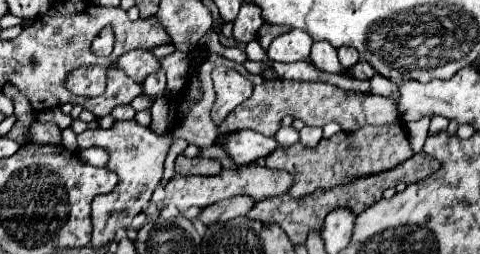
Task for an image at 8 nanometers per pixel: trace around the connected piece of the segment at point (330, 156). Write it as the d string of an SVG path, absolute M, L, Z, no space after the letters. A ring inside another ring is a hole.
M400 123L382 125L382 127L362 127L356 133L336 133L328 139L322 139L316 147L306 145L290 145L280 147L272 155L264 159L264 165L270 169L288 171L294 177L294 185L290 189L292 197L304 197L320 189L338 187L340 183L348 183L360 177L378 175L382 171L390 171L410 159L412 149L406 137L406 131Z

